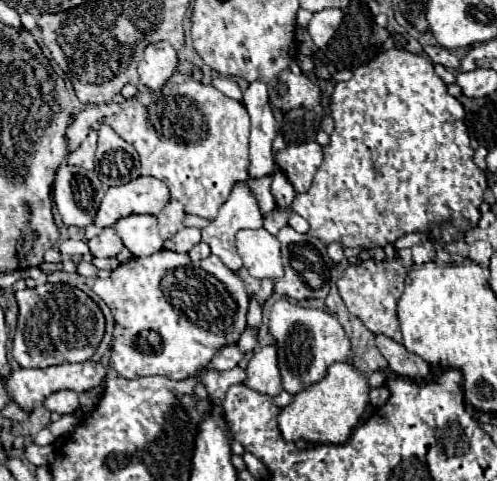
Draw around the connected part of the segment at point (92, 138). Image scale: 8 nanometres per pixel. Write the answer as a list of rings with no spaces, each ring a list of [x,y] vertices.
[[[94,130],[90,131],[87,139],[81,143],[81,147],[75,149],[73,153],[69,153],[67,163],[69,163],[69,165],[79,165],[79,167],[85,167],[85,169],[93,169],[97,141],[97,132]]]

